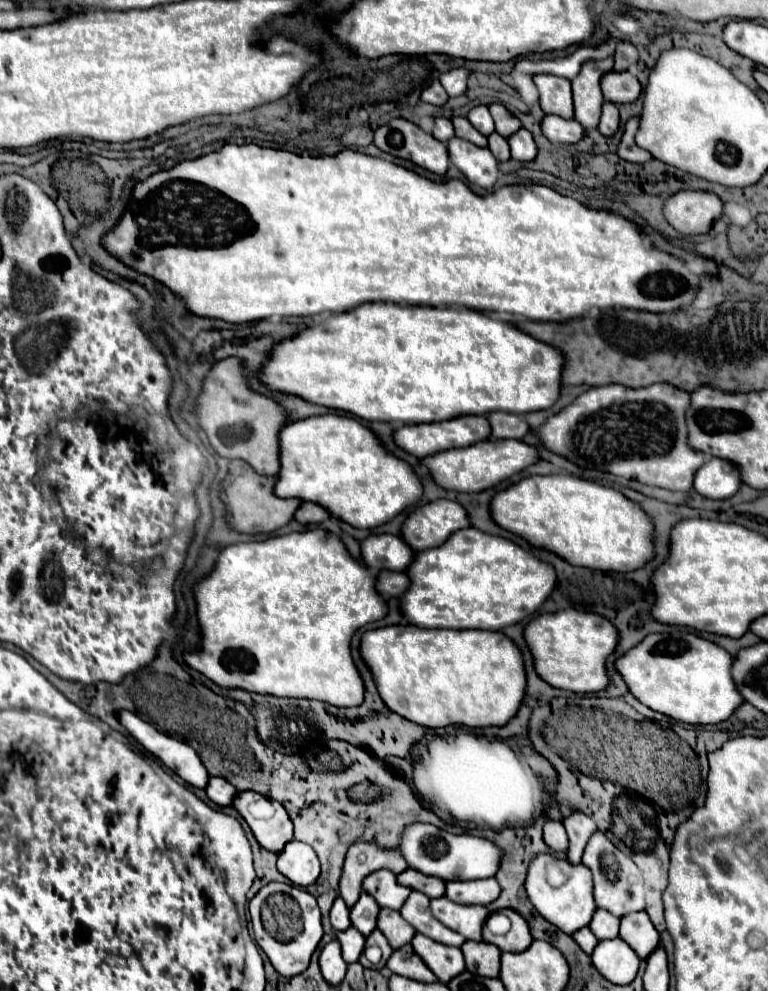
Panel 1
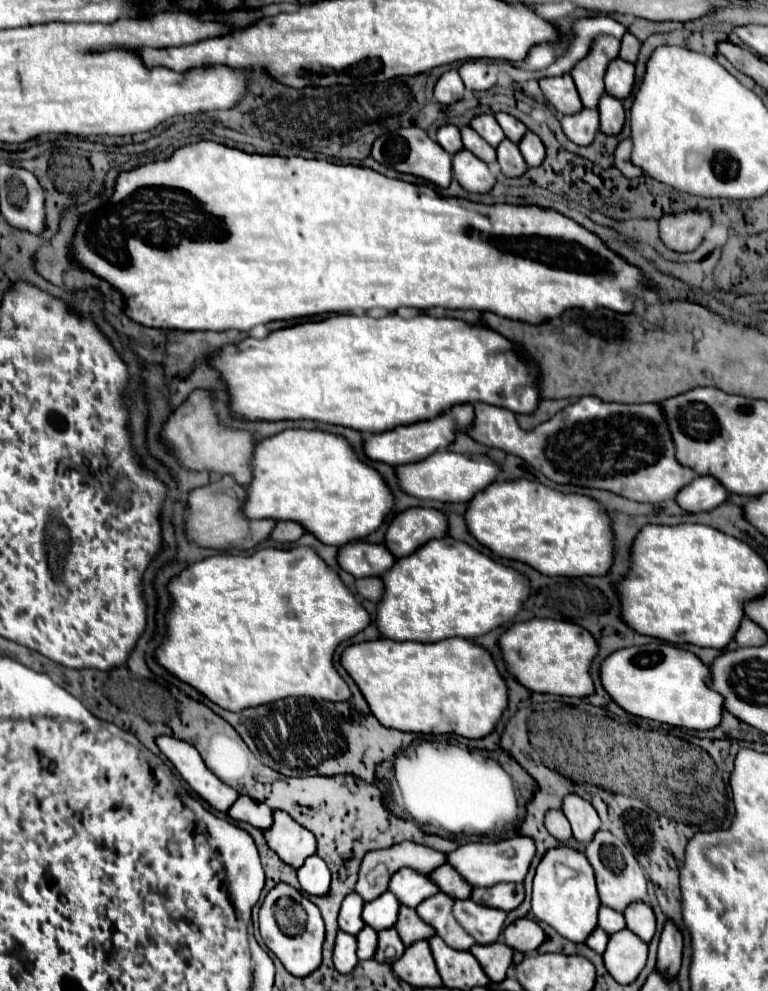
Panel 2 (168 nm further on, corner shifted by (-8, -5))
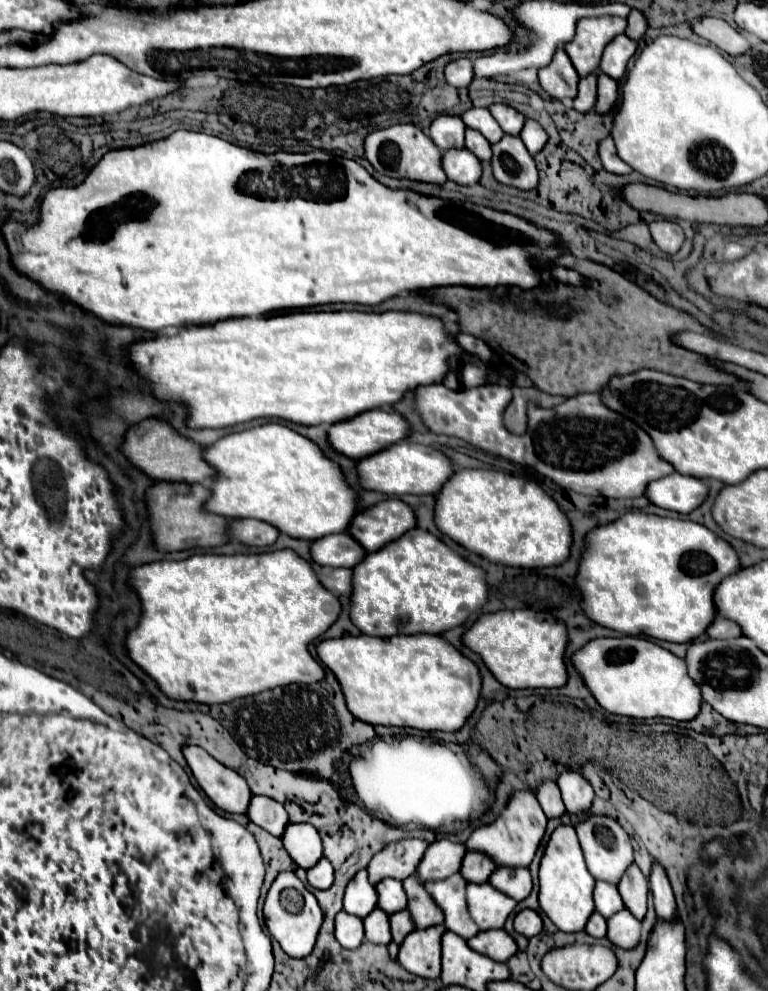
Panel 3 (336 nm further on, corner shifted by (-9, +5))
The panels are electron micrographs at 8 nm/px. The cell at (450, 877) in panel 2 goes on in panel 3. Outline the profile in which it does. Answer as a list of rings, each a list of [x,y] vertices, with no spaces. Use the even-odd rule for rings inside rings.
[[[465,853],[463,863],[461,863],[461,877],[467,883],[487,883],[489,873],[493,871],[493,861],[489,861],[489,857],[481,857],[481,853]]]

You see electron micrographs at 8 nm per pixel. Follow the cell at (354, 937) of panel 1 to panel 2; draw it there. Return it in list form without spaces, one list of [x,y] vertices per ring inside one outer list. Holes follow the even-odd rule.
[[[364,927],[358,935],[358,959],[372,959],[374,953],[376,953],[376,947],[378,947],[378,933],[376,929],[372,927]]]

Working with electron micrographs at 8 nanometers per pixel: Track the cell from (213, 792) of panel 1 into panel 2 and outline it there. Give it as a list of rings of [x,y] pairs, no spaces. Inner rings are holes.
[[[240,795],[240,799],[230,807],[228,811],[230,817],[234,817],[236,821],[244,821],[244,823],[250,823],[262,831],[270,829],[274,819],[272,819],[272,809],[268,809],[264,803],[256,803],[254,799],[250,797],[244,797]]]

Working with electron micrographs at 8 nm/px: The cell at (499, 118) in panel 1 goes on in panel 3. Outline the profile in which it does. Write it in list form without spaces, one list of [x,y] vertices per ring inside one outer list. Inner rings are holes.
[[[497,103],[497,105],[491,105],[489,111],[493,113],[493,117],[497,119],[497,123],[501,125],[501,129],[505,133],[517,133],[517,135],[521,133],[523,125],[525,125],[525,117],[515,107],[505,105],[505,103]]]

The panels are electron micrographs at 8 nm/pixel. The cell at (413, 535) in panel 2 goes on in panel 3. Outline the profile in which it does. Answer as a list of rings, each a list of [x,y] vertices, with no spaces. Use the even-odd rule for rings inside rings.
[[[387,499],[379,505],[357,513],[349,531],[369,553],[397,541],[409,529],[417,527],[417,517],[411,505],[401,499]]]

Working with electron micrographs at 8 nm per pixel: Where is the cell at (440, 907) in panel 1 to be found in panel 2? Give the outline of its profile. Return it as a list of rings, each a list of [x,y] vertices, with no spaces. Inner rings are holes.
[[[456,901],[454,903],[454,917],[456,921],[476,939],[480,945],[494,943],[504,927],[506,911],[492,909],[478,905],[474,901]]]

